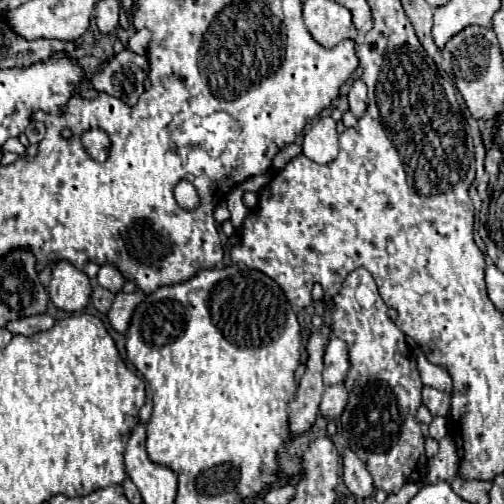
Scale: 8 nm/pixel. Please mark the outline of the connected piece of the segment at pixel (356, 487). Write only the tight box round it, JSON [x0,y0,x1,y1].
[343,448,373,498]

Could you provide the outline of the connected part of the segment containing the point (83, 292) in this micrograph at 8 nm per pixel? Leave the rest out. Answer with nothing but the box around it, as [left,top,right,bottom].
[47,262,91,312]

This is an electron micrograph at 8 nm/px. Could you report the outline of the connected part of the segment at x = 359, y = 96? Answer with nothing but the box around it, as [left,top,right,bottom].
[349,80,367,118]

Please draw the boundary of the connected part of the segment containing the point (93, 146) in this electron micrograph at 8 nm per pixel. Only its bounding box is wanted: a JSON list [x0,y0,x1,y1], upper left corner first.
[83,130,109,162]

